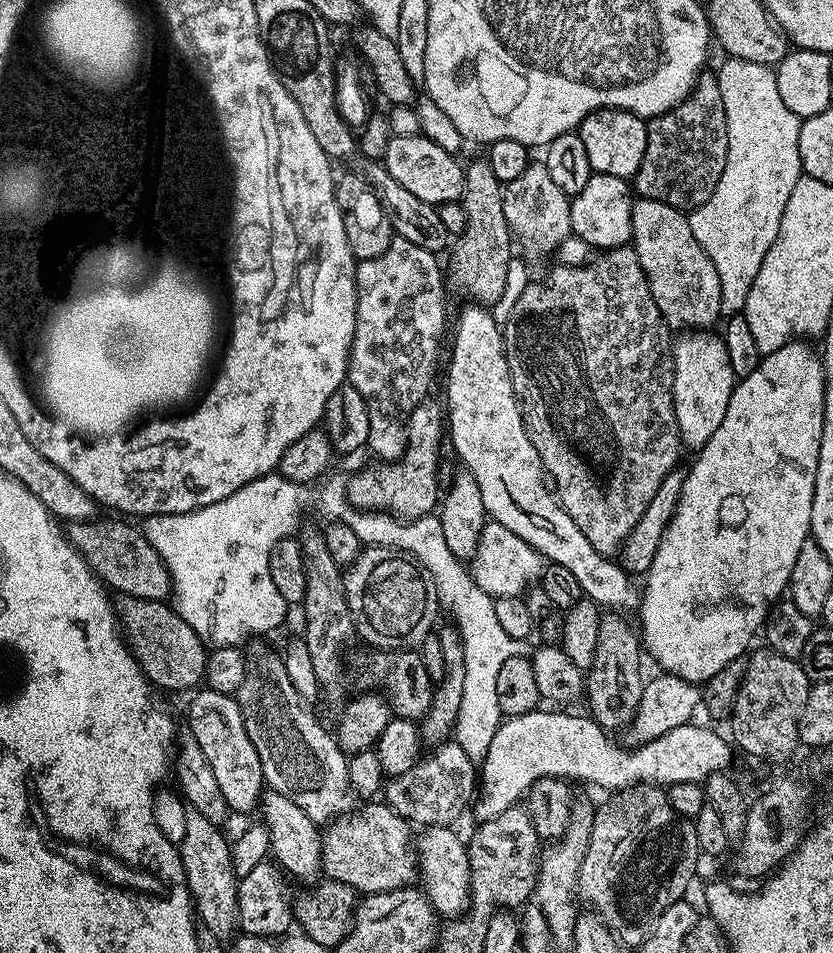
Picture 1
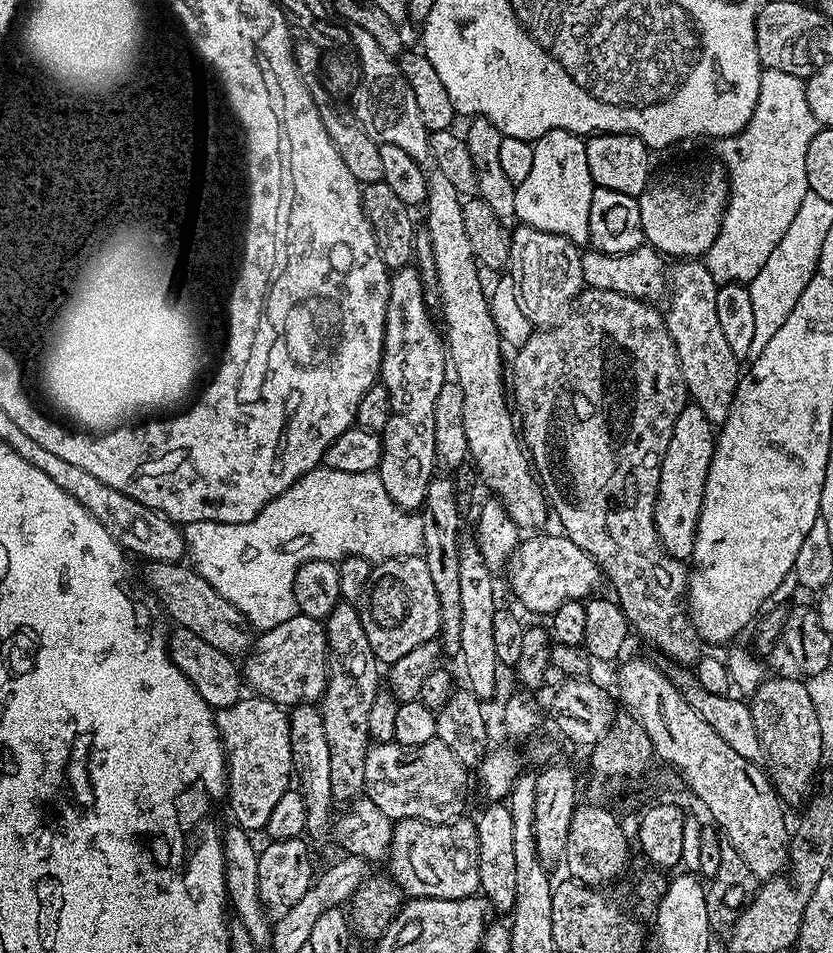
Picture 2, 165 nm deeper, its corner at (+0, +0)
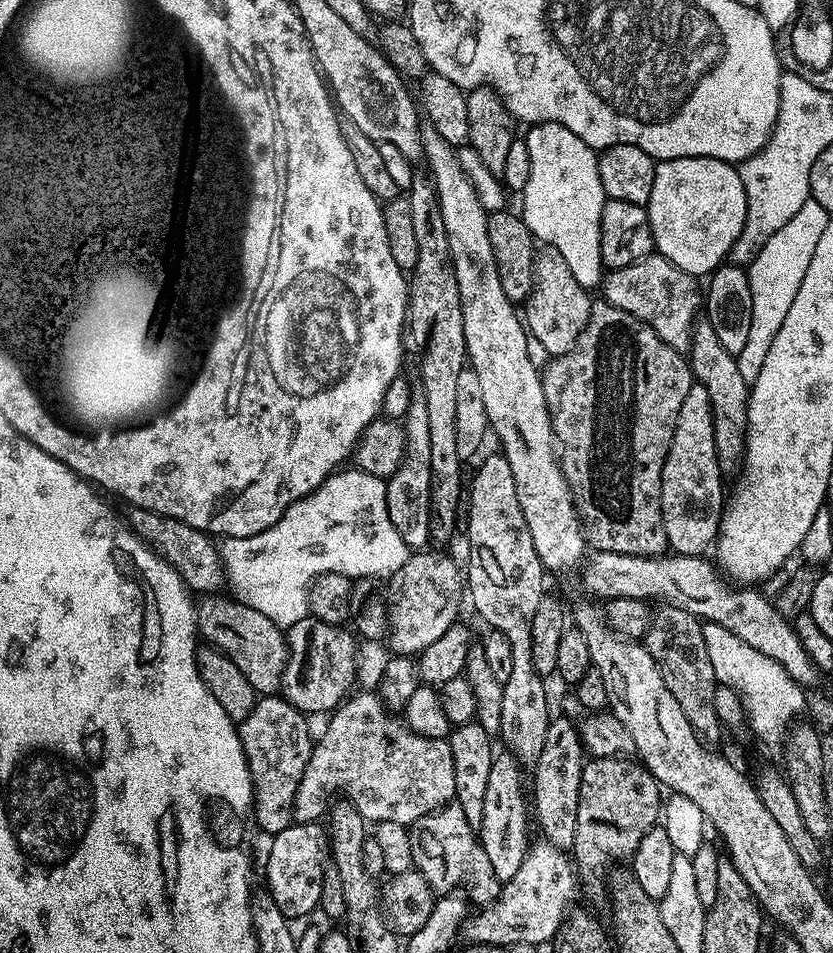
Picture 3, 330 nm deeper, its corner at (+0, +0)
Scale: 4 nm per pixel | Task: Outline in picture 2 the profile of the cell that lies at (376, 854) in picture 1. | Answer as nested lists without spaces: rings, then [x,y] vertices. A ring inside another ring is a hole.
[[[406,818],[393,823],[386,872],[405,897],[461,900],[475,896],[480,892],[479,861],[475,819],[461,818],[450,824],[431,824],[418,818]]]

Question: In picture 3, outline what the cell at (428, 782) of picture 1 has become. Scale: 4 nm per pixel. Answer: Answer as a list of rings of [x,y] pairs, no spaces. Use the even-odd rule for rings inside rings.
[[[358,692],[349,695],[344,703],[327,717],[327,720],[329,719],[328,725],[322,728],[322,731],[319,733],[319,736],[323,740],[332,740],[332,744],[336,744],[336,748],[332,748],[332,772],[336,772],[336,780],[340,780],[340,784],[344,784],[345,792],[342,795],[343,799],[345,801],[349,800],[352,803],[352,806],[350,806],[351,811],[360,815],[365,822],[385,820],[386,822],[398,822],[399,824],[411,826],[415,820],[422,818],[427,812],[432,812],[433,809],[439,808],[441,804],[445,803],[453,795],[455,782],[454,758],[451,757],[451,746],[447,739],[435,740],[434,738],[423,736],[418,732],[413,732],[399,715],[396,715],[396,717],[388,713],[390,711],[389,705],[377,693],[376,697],[372,692]]]

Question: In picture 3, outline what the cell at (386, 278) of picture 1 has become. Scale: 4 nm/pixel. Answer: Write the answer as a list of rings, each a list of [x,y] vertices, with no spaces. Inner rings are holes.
[[[422,398],[413,399],[408,412],[403,416],[402,423],[408,442],[404,447],[404,458],[400,469],[386,481],[388,485],[386,506],[390,510],[390,522],[394,522],[394,530],[398,530],[402,542],[406,542],[408,549],[424,550],[430,544],[434,509],[432,506],[432,471],[430,470],[429,415],[426,414],[426,402]]]

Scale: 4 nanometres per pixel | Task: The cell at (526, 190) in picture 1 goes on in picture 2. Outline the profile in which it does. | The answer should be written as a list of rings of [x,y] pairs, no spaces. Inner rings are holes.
[[[520,226],[511,233],[511,251],[520,252],[519,297],[526,318],[540,330],[561,323],[562,317],[586,288],[581,249],[571,240],[562,238],[562,234]]]

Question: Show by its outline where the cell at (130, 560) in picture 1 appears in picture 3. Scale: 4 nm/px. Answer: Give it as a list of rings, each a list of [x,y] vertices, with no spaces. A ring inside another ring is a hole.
[[[220,594],[213,595],[209,598],[201,599],[198,604],[198,632],[201,637],[208,639],[207,643],[211,647],[224,652],[231,658],[236,666],[242,670],[242,674],[246,674],[250,684],[254,686],[254,690],[261,697],[271,696],[281,691],[284,682],[284,671],[288,666],[288,641],[285,633],[274,622],[270,622],[270,618],[266,618],[266,614],[258,614],[258,610],[254,610],[241,602],[239,599],[223,600]]]

